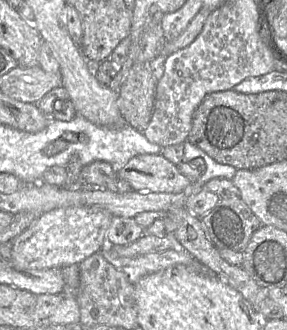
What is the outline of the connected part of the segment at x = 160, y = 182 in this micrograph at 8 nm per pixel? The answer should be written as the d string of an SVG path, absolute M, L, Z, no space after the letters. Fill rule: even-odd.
M141 154L125 165L116 166L117 175L139 192L189 193L191 182L162 154Z

